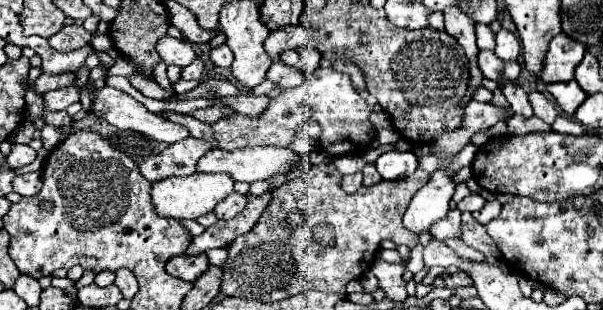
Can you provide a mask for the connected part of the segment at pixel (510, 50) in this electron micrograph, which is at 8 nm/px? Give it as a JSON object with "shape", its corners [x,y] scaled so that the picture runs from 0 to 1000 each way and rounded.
{"shape":[[[829,94],[823,106],[823,158],[819,158],[819,171],[829,190],[839,190],[839,197],[859,190],[862,184],[862,132],[859,132],[859,119],[842,94]]]}

